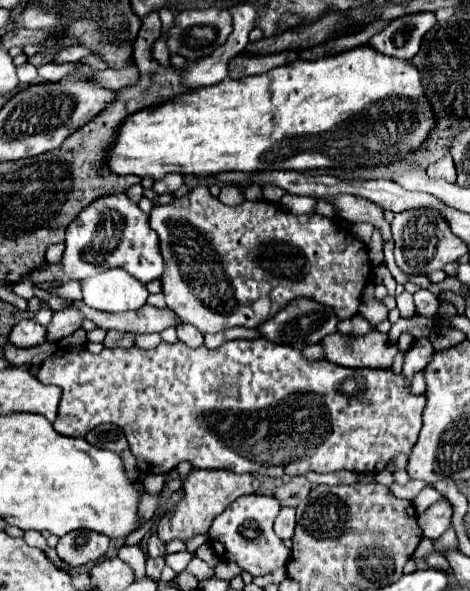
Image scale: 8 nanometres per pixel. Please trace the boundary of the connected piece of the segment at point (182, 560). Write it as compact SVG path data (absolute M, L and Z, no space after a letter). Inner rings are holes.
M179 552L179 554L169 554L165 562L167 562L175 572L183 572L183 570L187 568L189 560L191 560L191 554L189 554L189 552Z

